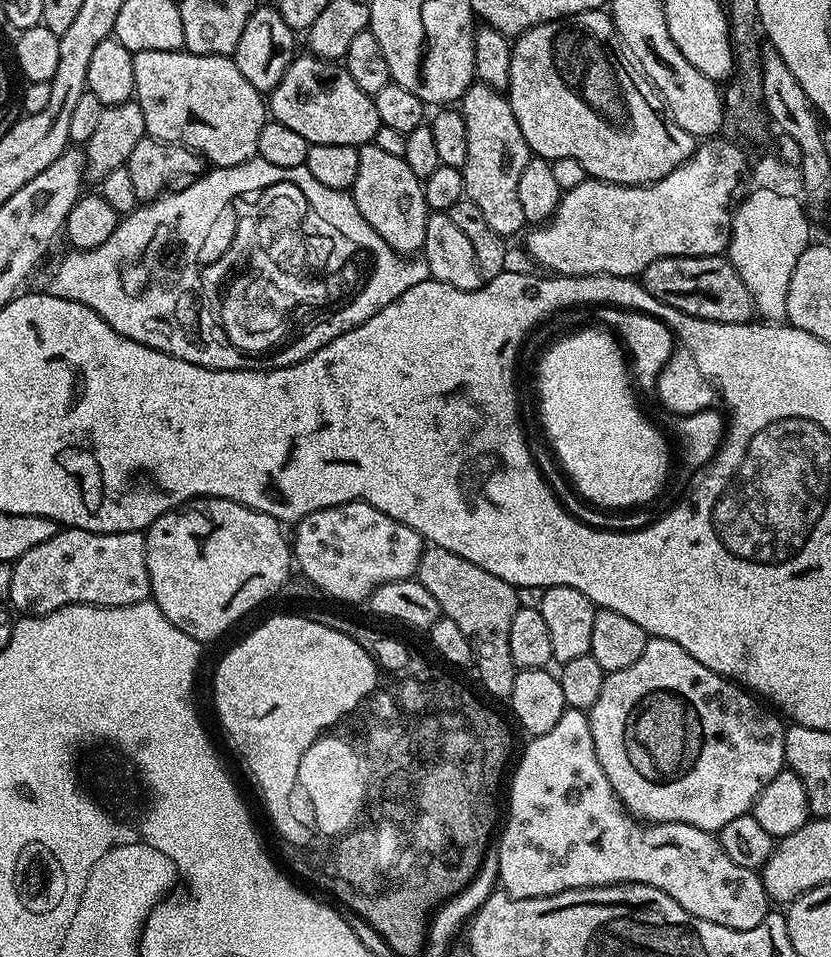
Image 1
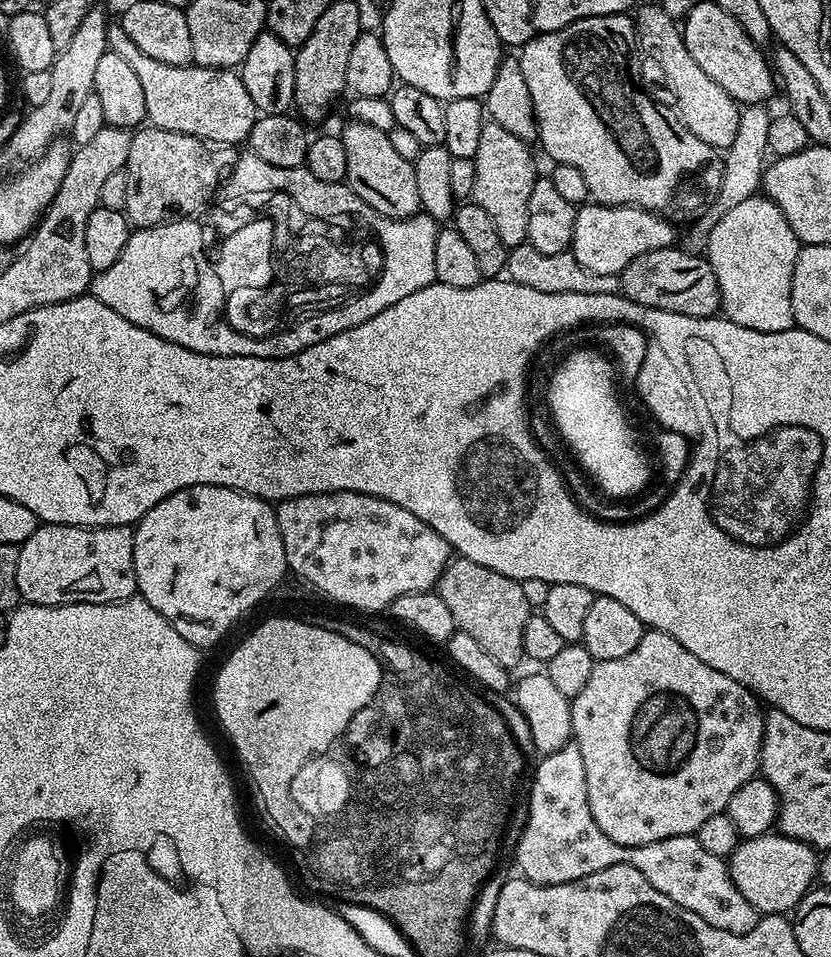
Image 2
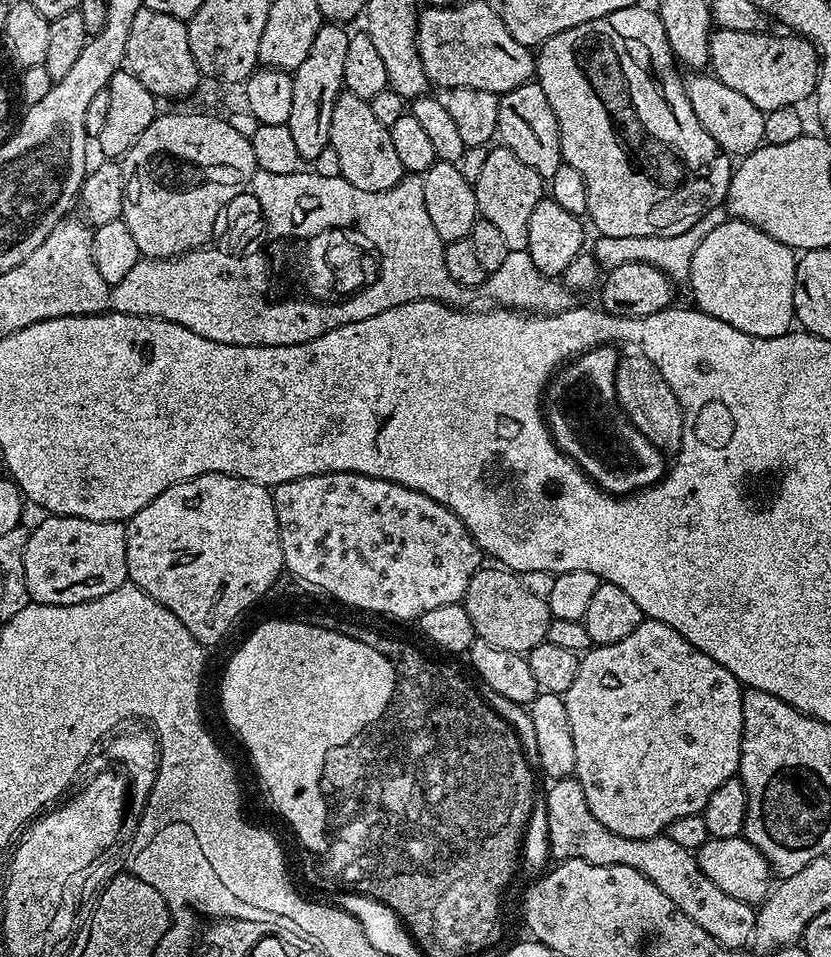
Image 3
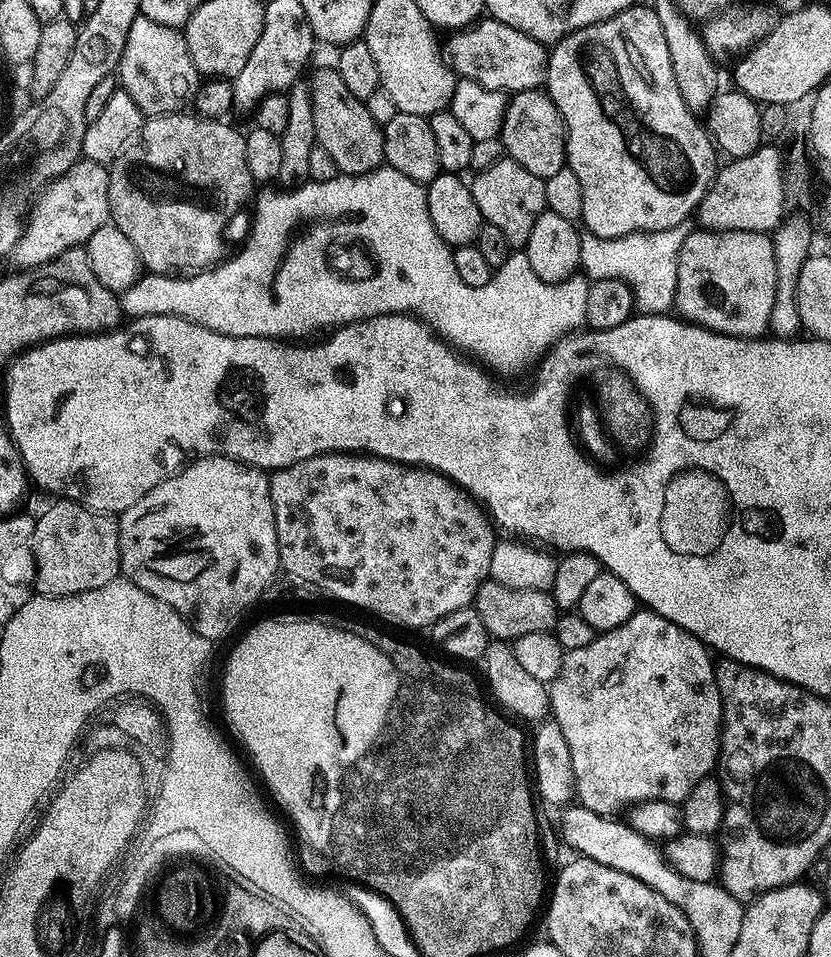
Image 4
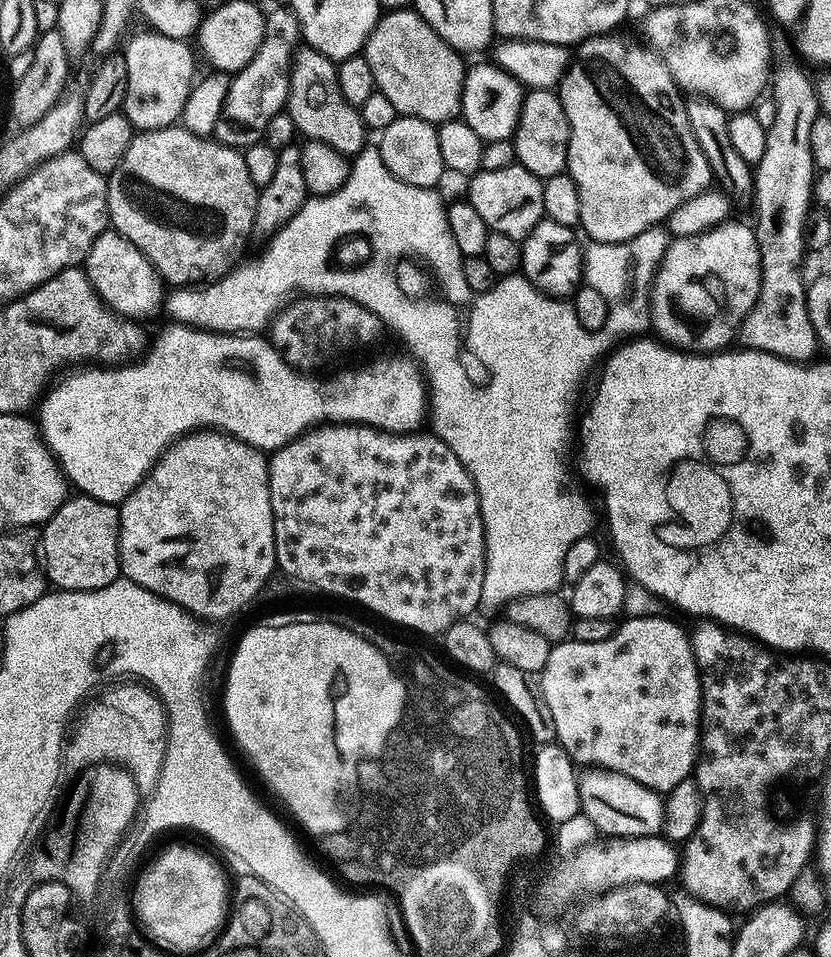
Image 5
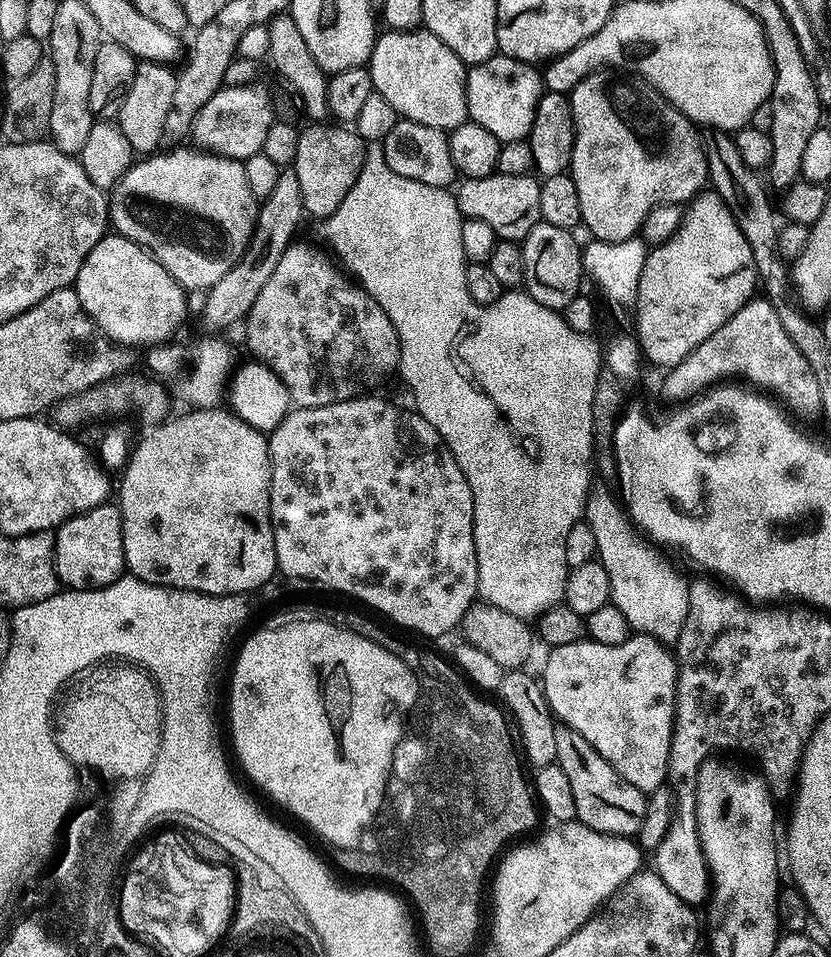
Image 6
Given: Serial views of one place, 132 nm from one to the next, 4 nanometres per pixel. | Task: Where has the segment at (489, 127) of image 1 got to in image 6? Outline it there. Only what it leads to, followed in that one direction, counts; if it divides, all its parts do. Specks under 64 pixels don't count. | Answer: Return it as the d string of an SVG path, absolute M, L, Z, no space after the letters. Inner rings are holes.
M495 171L486 178L461 179L460 189L455 189L454 195L456 204L460 208L461 217L478 222L486 222L490 230L500 240L514 240L523 242L530 234L530 230L535 224L541 223L540 218L540 180L535 175L519 176L518 174L502 174Z

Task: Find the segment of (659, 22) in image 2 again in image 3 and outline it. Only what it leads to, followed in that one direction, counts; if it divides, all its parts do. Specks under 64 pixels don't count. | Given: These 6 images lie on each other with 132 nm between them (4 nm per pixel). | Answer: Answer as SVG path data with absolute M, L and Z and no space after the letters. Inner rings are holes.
M692 74L684 80L684 89L690 98L690 106L702 122L702 130L718 142L722 151L729 157L743 158L749 156L755 148L764 143L764 112L750 98L738 94L738 90L730 90L715 74Z

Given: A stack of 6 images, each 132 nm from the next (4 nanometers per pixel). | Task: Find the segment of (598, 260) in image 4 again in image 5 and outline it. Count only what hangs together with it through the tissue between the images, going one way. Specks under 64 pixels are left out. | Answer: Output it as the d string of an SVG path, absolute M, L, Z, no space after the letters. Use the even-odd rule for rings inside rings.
M663 227L647 228L626 242L585 243L583 283L588 284L606 300L608 313L600 333L610 346L619 345L629 338L639 337L650 328L650 289L660 259L668 249L670 237Z

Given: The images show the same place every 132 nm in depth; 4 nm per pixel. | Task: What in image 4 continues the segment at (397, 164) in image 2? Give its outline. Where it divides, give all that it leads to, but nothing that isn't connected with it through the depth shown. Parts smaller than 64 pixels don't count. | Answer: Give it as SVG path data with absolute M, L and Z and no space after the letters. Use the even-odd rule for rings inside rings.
M335 66L328 68L311 69L312 77L306 80L306 87L309 94L310 106L314 112L314 134L318 147L326 150L330 158L334 158L337 169L346 176L360 176L364 172L372 172L384 164L384 129L370 114L367 103L354 94L342 83L342 74L338 74Z

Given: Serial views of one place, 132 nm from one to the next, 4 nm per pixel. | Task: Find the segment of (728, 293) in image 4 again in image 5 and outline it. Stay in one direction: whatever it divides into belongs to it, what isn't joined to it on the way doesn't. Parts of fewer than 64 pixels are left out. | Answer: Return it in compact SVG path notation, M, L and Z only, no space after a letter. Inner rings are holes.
M723 222L708 229L705 232L699 232L696 236L678 236L669 243L668 249L660 259L659 267L656 269L655 276L652 279L650 289L650 324L654 329L655 335L659 337L665 345L671 346L676 350L691 350L696 354L712 354L725 347L724 342L739 327L741 321L752 308L754 302L760 293L760 243L756 240L756 232L748 229L744 224L732 224L733 222Z

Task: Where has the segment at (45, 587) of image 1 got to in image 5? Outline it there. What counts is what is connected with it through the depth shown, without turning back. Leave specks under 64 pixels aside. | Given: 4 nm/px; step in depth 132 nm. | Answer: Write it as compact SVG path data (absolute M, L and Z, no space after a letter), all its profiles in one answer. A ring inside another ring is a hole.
M83 494L73 495L43 525L38 544L42 549L42 567L47 583L53 589L62 592L96 592L102 586L110 586L121 579L120 510L115 504L107 504Z

